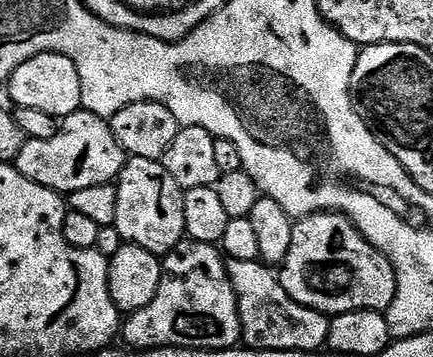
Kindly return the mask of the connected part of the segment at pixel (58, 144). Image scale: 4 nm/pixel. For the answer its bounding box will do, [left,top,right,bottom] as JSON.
[16,111,128,195]

